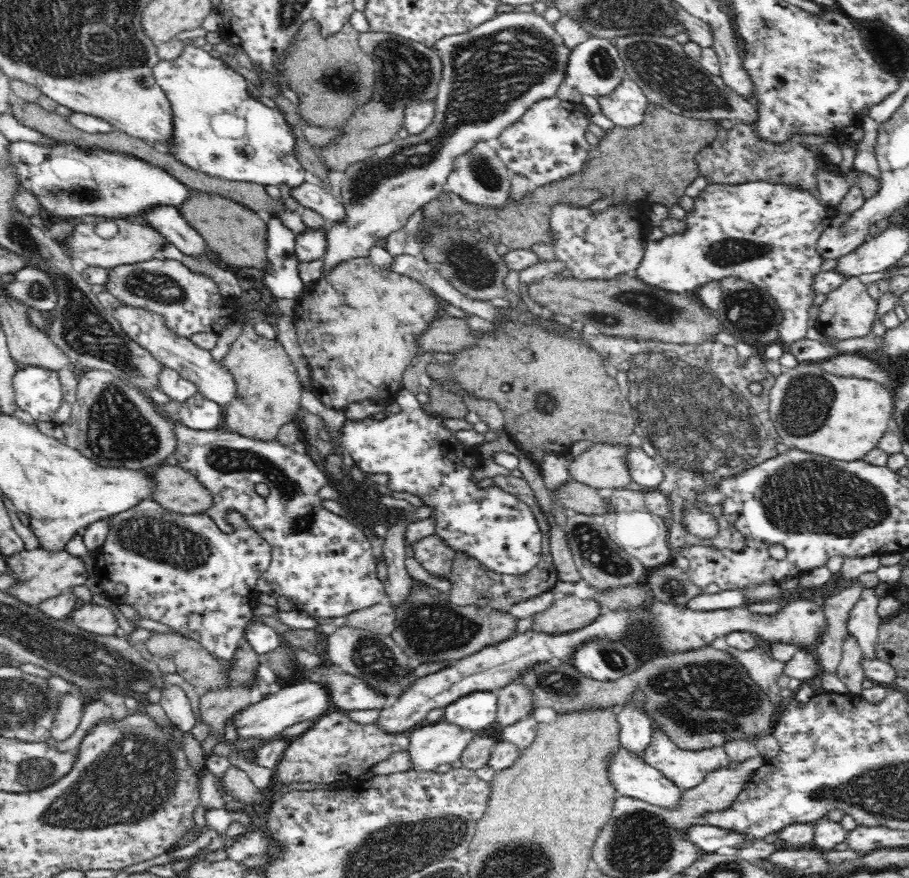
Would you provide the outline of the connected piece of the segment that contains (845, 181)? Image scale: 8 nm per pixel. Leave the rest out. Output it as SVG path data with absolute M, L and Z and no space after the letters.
M818 167L816 179L818 179L817 193L820 204L828 209L836 209L840 200L844 198L844 194L848 192L848 188L857 185L859 174L860 172L853 168L847 175L838 180L835 176L831 176Z

